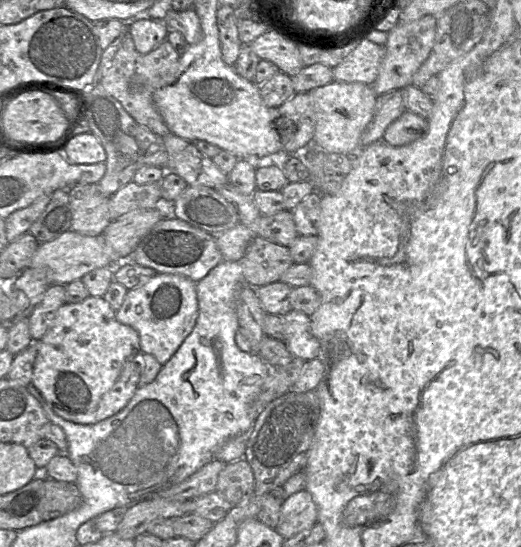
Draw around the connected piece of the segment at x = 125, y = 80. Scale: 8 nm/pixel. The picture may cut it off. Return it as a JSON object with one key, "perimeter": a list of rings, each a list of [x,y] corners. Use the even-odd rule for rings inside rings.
{"perimeter":[[[127,34],[120,44],[111,66],[102,76],[100,84],[108,94],[120,102],[125,111],[138,124],[164,137],[170,131],[154,104],[153,96],[159,88],[175,82],[178,76],[179,59],[180,56],[167,39],[150,53],[141,54],[135,49],[131,36]]]}

